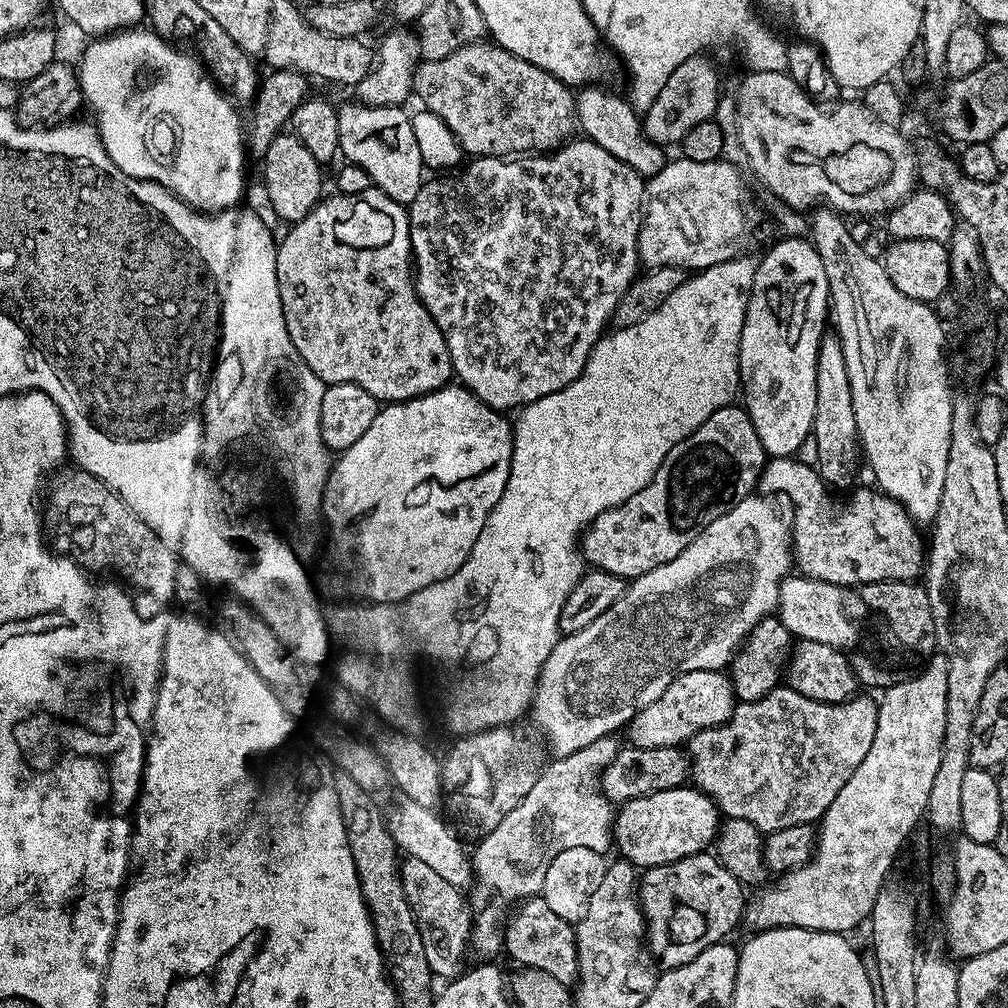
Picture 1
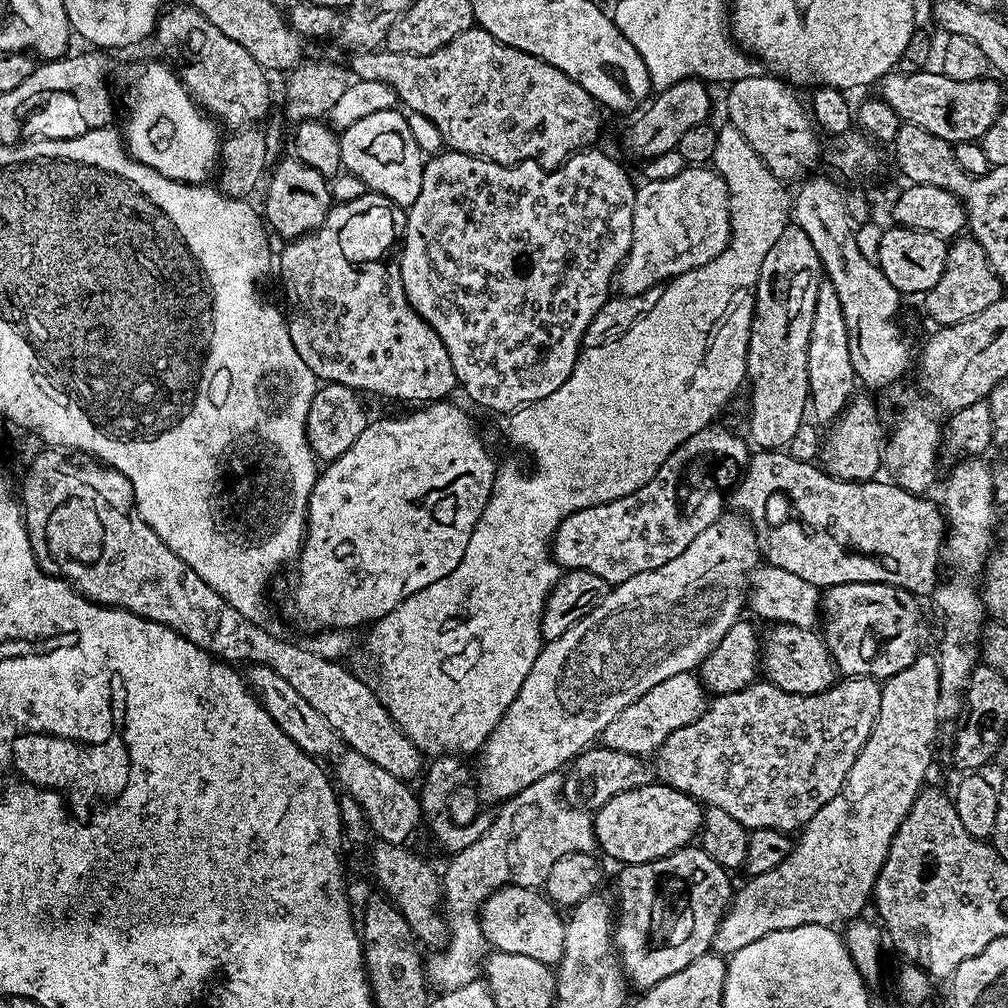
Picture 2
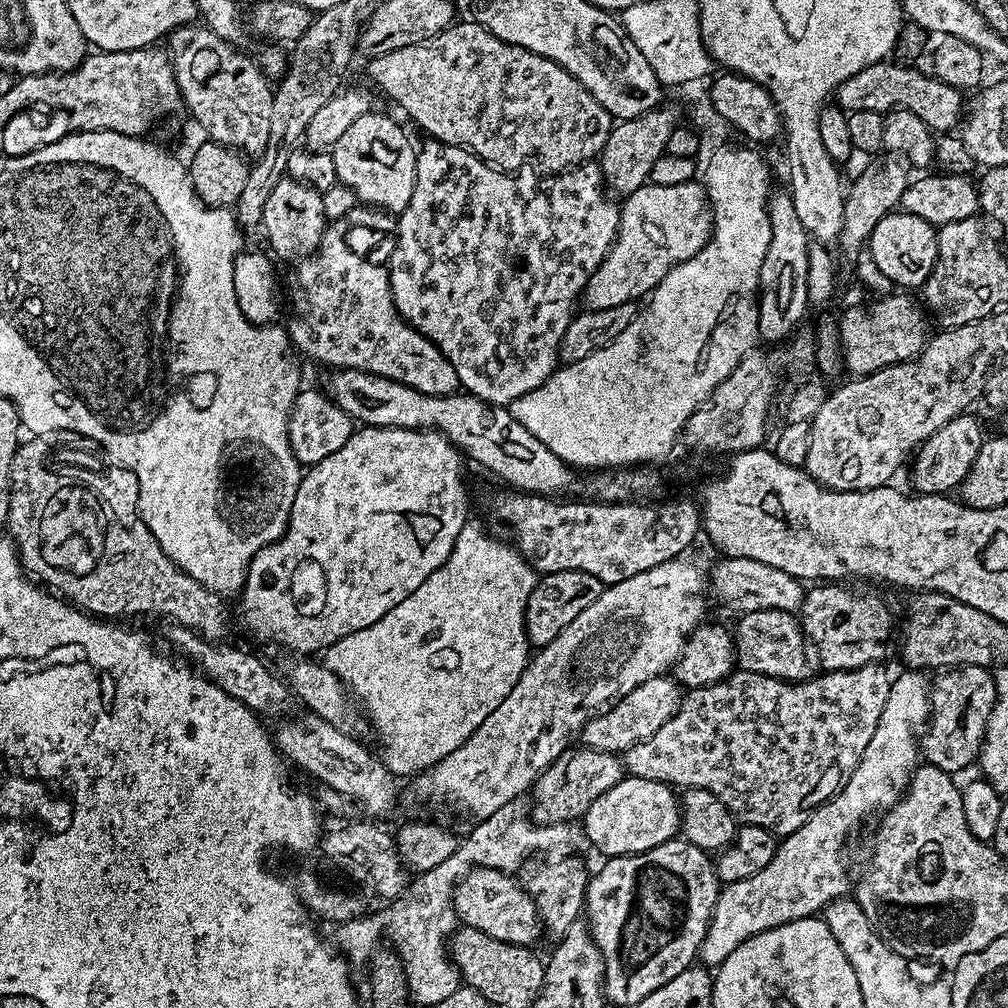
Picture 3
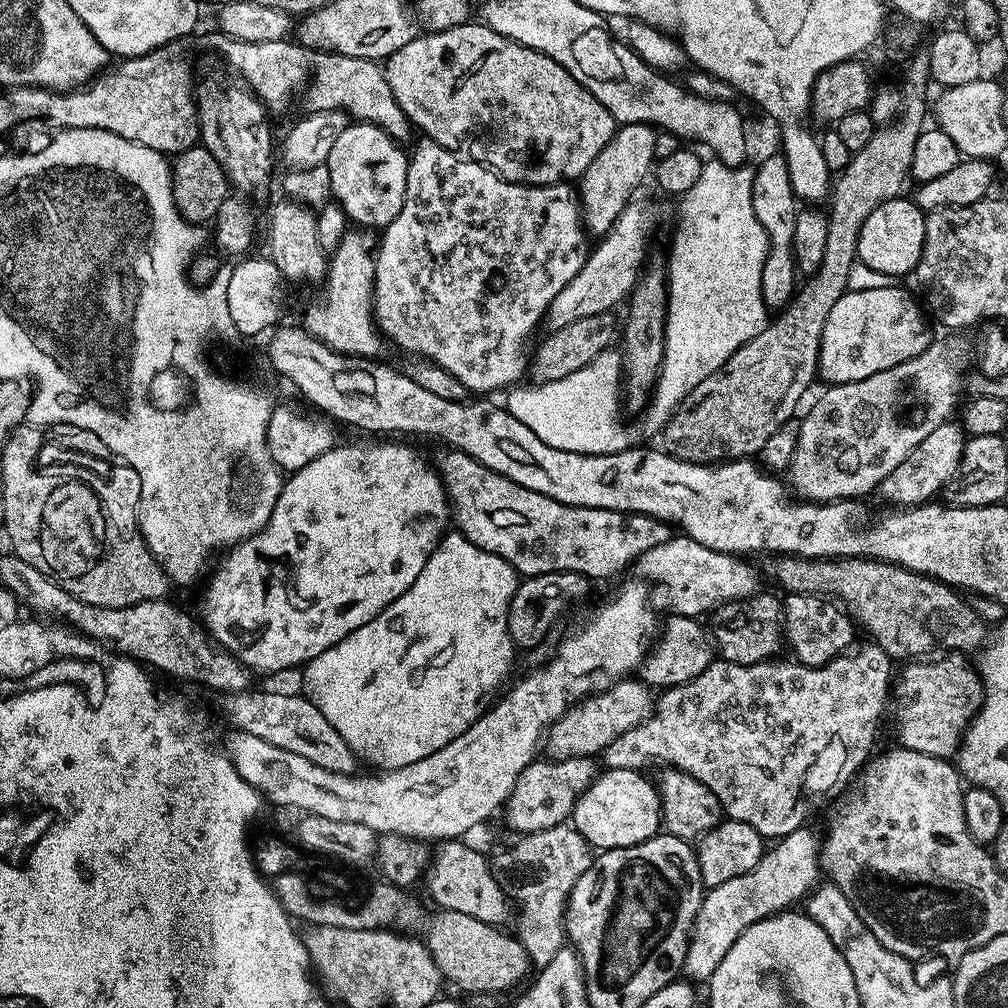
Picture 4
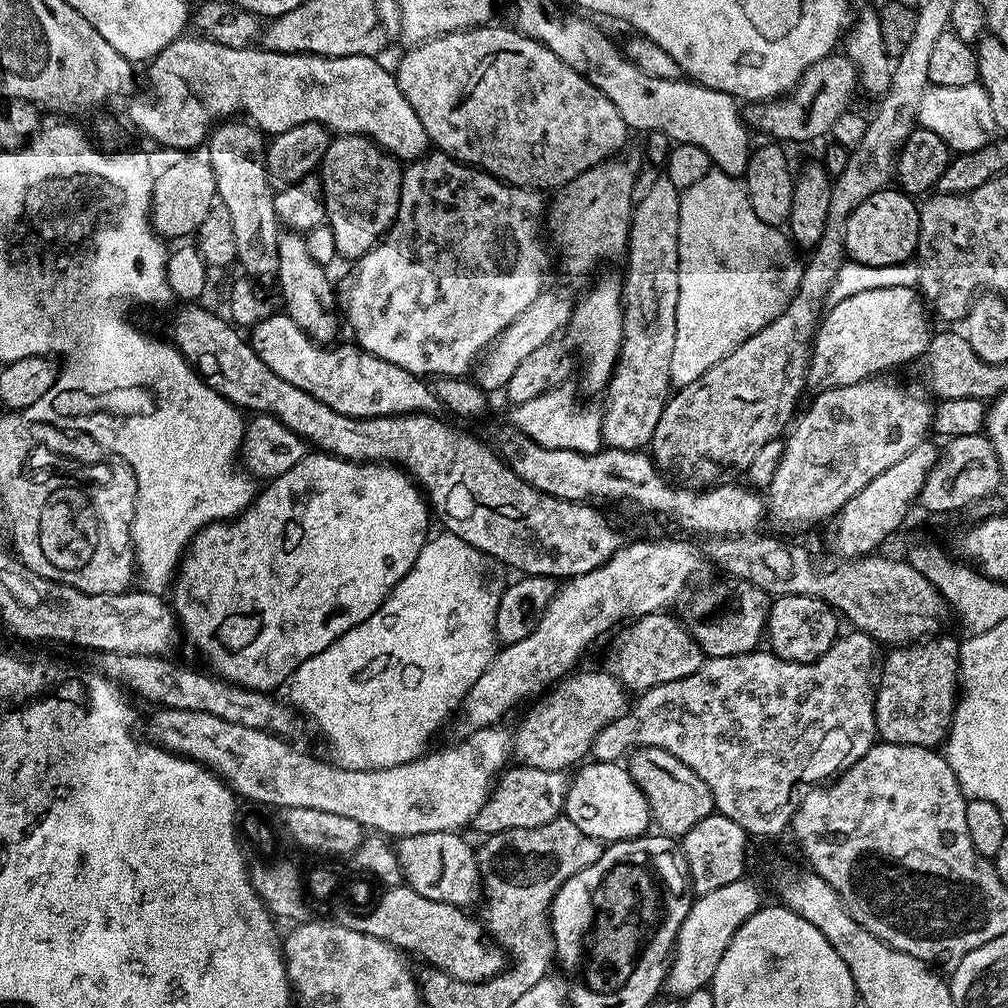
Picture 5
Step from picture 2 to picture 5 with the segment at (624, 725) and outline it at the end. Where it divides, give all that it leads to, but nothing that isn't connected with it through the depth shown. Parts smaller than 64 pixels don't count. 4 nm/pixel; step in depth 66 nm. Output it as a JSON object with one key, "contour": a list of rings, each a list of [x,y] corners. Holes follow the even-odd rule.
{"contour":[[[611,671],[608,672],[580,672],[569,674],[551,689],[552,700],[540,704],[520,724],[520,729],[515,729],[512,742],[512,752],[521,765],[526,768],[538,770],[558,770],[563,772],[579,765],[592,751],[594,738],[610,722],[614,722],[624,715],[630,704],[630,696],[623,684]]]}

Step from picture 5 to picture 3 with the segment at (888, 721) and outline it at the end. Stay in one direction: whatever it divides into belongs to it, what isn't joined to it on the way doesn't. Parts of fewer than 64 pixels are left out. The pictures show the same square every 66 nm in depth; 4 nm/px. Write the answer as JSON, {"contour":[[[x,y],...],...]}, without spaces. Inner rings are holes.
{"contour":[[[973,664],[952,666],[937,676],[940,677],[930,684],[930,711],[926,721],[928,733],[919,737],[918,752],[935,768],[957,774],[977,763],[984,744],[984,731],[996,705],[996,677],[989,669]]]}

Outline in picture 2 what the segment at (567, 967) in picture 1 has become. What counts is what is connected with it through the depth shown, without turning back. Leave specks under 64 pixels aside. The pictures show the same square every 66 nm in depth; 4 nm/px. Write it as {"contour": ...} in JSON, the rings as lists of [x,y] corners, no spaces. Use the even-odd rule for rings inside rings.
{"contour":[[[506,884],[488,895],[478,915],[484,939],[495,951],[526,954],[538,958],[538,962],[556,966],[566,946],[566,920],[556,912],[560,913],[557,905],[543,891],[522,884]]]}

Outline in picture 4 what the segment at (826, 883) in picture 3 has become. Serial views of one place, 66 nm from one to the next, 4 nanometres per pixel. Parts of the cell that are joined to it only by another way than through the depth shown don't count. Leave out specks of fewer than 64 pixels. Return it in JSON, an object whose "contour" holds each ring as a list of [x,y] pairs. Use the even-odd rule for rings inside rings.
{"contour":[[[801,826],[790,834],[779,837],[776,844],[767,849],[764,857],[746,874],[738,874],[738,878],[729,878],[722,886],[707,889],[704,901],[696,915],[696,924],[692,928],[692,937],[688,940],[688,949],[682,969],[689,981],[707,982],[712,979],[714,970],[718,970],[718,962],[726,958],[726,950],[738,942],[738,938],[754,922],[762,922],[767,916],[779,916],[805,899],[816,887],[822,876],[820,867],[819,835]]]}

